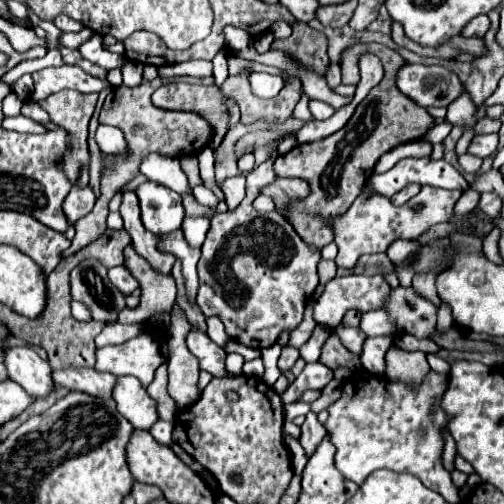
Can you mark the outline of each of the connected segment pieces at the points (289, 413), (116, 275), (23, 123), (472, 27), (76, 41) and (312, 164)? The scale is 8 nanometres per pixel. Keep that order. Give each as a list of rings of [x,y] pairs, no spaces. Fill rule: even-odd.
[[[297,402],[293,404],[284,405],[284,419],[286,421],[293,421],[294,417],[306,415],[310,411],[310,404],[304,402]]]
[[[124,265],[112,267],[110,273],[108,273],[108,277],[110,277],[110,281],[114,283],[114,287],[116,287],[118,291],[122,291],[124,295],[130,295],[130,293],[138,287],[136,279],[132,279],[132,275],[128,273],[128,269],[124,269]]]
[[[24,115],[4,117],[2,127],[4,127],[4,129],[12,129],[12,131],[26,131],[26,133],[44,133],[44,131],[46,131],[40,123],[34,123],[32,119],[28,119],[28,117],[24,117]]]
[[[478,15],[476,19],[472,19],[472,21],[462,29],[460,35],[464,35],[464,37],[482,37],[482,35],[488,31],[488,27],[490,27],[488,17],[486,17],[486,15]]]
[[[84,27],[84,29],[78,33],[62,32],[60,43],[65,47],[77,48],[83,42],[87,41],[92,35],[92,30],[87,27]]]
[[[368,43],[368,45],[354,45],[348,47],[342,53],[342,83],[356,85],[360,81],[360,69],[358,59],[364,53],[372,53],[380,57],[384,65],[384,79],[378,83],[368,97],[358,105],[352,119],[346,123],[344,129],[332,133],[326,139],[298,145],[290,153],[282,155],[274,163],[274,171],[278,177],[300,177],[308,181],[312,193],[304,203],[300,205],[300,211],[290,211],[288,221],[294,225],[296,233],[310,245],[310,247],[324,247],[334,241],[334,229],[330,225],[332,217],[344,215],[354,199],[362,193],[364,183],[370,179],[376,161],[392,151],[394,147],[402,145],[402,141],[416,141],[424,139],[426,133],[434,127],[434,117],[428,113],[428,109],[420,107],[418,103],[412,103],[406,95],[400,93],[396,87],[396,73],[406,65],[406,61],[392,49]]]

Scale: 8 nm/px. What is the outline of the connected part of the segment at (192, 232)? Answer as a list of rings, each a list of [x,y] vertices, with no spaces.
[[[184,217],[182,231],[184,231],[188,243],[192,243],[194,247],[202,247],[208,229],[210,229],[208,217]]]

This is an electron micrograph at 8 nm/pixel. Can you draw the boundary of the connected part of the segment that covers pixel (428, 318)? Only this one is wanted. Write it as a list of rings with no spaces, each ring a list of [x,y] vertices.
[[[412,287],[392,289],[386,311],[398,325],[396,335],[410,333],[414,337],[428,337],[436,329],[436,307],[426,299],[414,295]]]

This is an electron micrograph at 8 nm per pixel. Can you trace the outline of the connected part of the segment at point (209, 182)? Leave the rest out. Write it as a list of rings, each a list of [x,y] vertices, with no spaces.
[[[204,147],[198,151],[198,161],[200,161],[200,175],[204,179],[204,185],[208,189],[212,189],[220,201],[224,201],[224,195],[218,187],[218,183],[214,181],[214,155],[212,155],[212,149],[210,147]]]

